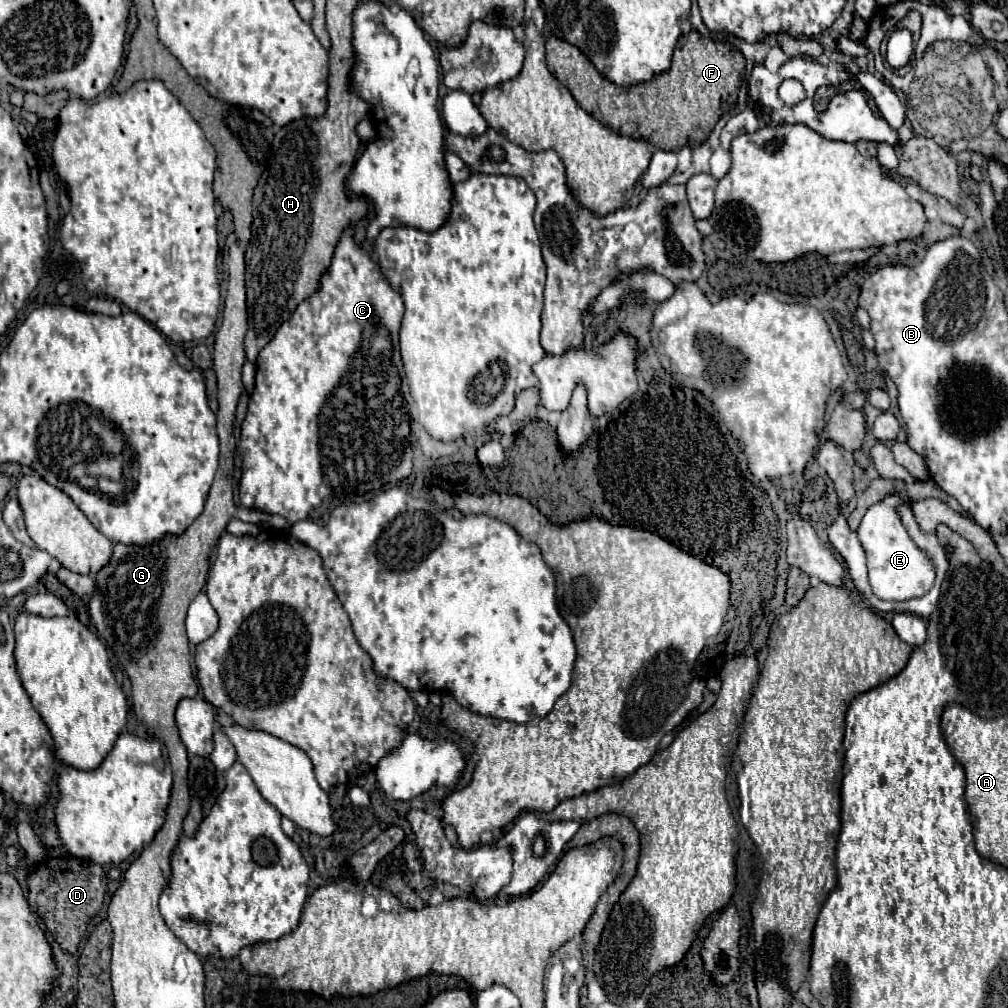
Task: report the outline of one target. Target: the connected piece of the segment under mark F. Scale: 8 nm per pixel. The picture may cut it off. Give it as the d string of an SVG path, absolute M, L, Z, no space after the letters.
M690 30L678 40L668 70L650 82L628 88L606 80L574 44L556 36L546 40L546 62L550 72L572 92L576 102L604 126L618 134L650 140L658 148L672 152L682 146L698 146L708 138L722 116L722 100L728 92L737 97L746 66L740 50L736 50L734 64L734 48L730 42L716 42L696 30Z

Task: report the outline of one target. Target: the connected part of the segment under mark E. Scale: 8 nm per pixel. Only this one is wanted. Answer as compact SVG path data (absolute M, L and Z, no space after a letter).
M890 494L878 504L870 506L856 530L866 550L870 586L880 600L890 600L890 602L902 602L924 596L936 580L934 562L926 552L922 552L914 544L908 530L902 526L900 516L896 514L896 504L900 504L900 496Z

